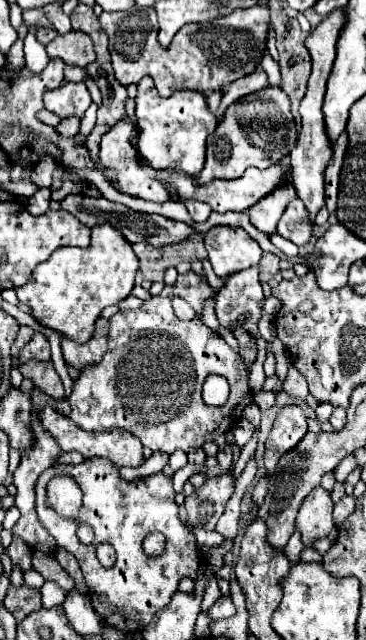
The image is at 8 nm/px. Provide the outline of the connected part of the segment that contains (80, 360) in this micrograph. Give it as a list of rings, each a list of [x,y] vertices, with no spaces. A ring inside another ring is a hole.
[[[104,317],[96,321],[94,335],[88,343],[76,343],[68,337],[62,337],[60,345],[62,345],[64,361],[78,371],[82,371],[86,365],[98,363],[106,351],[106,337],[108,337],[108,319]]]

